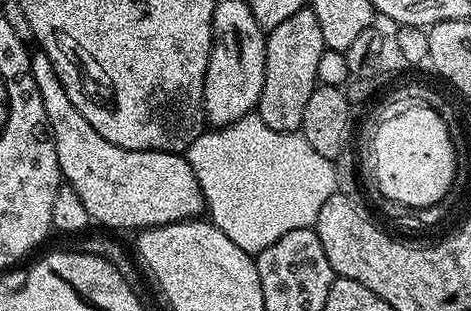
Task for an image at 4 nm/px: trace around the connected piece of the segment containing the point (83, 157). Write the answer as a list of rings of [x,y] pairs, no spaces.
[[[40,49],[34,50],[31,55],[31,62],[33,64],[35,85],[39,89],[39,97],[43,97],[43,109],[47,113],[49,132],[53,134],[53,144],[55,145],[55,153],[59,161],[62,180],[64,180],[68,186],[73,187],[75,193],[79,193],[79,201],[83,201],[83,209],[87,209],[89,218],[94,224],[102,223],[102,225],[105,226],[102,228],[105,229],[113,229],[109,227],[137,227],[136,229],[162,227],[168,223],[178,223],[181,219],[192,219],[200,216],[202,212],[206,210],[205,198],[199,189],[199,181],[195,181],[195,173],[191,169],[189,160],[184,154],[176,151],[128,151],[119,145],[115,145],[111,141],[107,141],[107,137],[95,133],[95,129],[91,129],[91,121],[87,121],[87,117],[83,117],[83,113],[79,113],[79,109],[75,109],[75,105],[71,105],[71,97],[67,97],[67,89],[63,89],[63,81],[59,81],[59,73],[55,73],[55,65],[45,56],[44,51]]]

